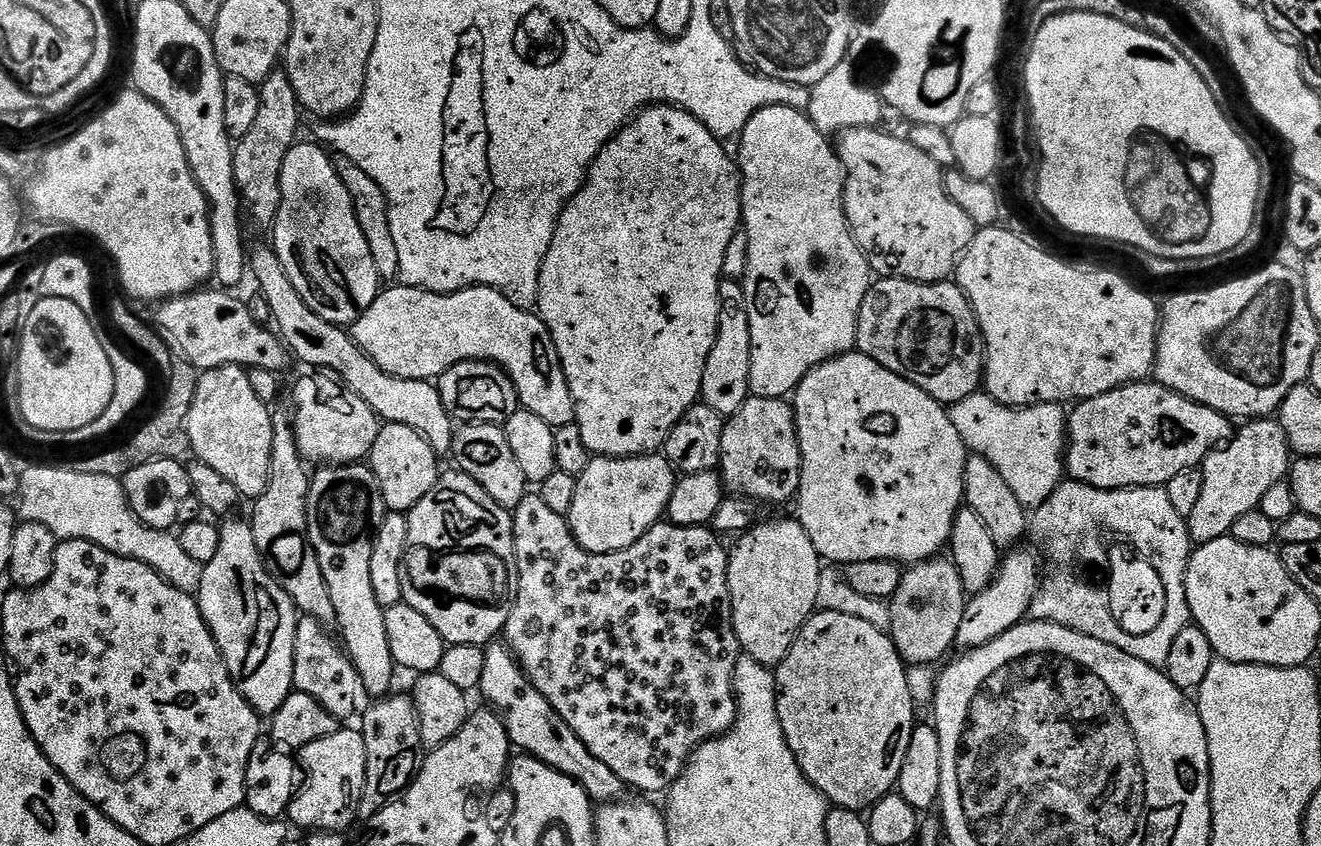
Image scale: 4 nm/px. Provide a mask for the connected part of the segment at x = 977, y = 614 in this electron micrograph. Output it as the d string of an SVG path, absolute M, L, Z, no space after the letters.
M1020 546L1009 551L1001 559L1000 569L990 582L990 586L986 586L986 590L975 593L967 601L962 622L958 627L955 643L957 649L971 650L986 646L1028 616L1028 608L1035 598L1042 579L1042 560L1041 557L1039 560L1030 549L1024 547Z

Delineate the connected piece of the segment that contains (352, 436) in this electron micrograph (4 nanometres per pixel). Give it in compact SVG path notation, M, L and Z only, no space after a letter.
M320 370L315 374L308 374L312 376L304 376L296 384L296 389L292 392L292 401L290 401L291 407L294 409L294 427L296 430L296 441L300 447L300 454L304 457L305 461L312 462L312 460L317 460L317 465L320 466L335 466L338 464L354 464L363 461L365 457L369 455L374 446L374 442L378 438L380 429L382 427L382 421L379 416L377 416L374 409L370 407L366 402L362 402L362 398L358 398L358 394L354 394L349 388L344 387L343 383L337 377L329 374L327 371Z

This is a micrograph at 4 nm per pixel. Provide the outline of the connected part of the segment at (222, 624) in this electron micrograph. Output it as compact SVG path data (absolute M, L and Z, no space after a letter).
M228 518L219 525L220 541L218 542L218 554L214 554L214 558L210 558L210 562L203 565L204 573L202 574L202 582L198 593L198 603L200 605L200 613L206 622L206 626L212 632L214 642L218 646L218 650L224 656L226 662L226 670L232 675L233 682L236 683L236 689L239 690L250 702L250 706L254 711L261 714L271 714L277 712L282 706L282 702L286 702L286 698L292 693L294 682L294 634L296 633L296 621L298 619L298 609L296 604L290 598L290 594L286 594L286 590L281 586L280 581L270 571L269 565L263 556L260 555L258 546L254 542L254 530L251 523L247 519L232 520L236 518Z

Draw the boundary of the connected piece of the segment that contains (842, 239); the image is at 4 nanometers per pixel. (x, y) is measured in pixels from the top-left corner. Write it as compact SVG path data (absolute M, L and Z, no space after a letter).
M768 106L758 110L746 122L743 132L738 137L738 167L742 177L740 185L740 203L742 205L742 231L750 242L750 258L746 266L746 274L742 281L746 294L746 314L750 314L750 393L758 398L774 398L783 400L791 397L796 388L819 364L833 360L836 356L845 356L856 348L856 331L858 330L858 314L862 310L862 302L874 283L874 273L868 260L862 254L858 242L848 225L844 209L844 167L840 161L840 153L825 133L814 126L810 117L798 110L790 110L786 106Z

